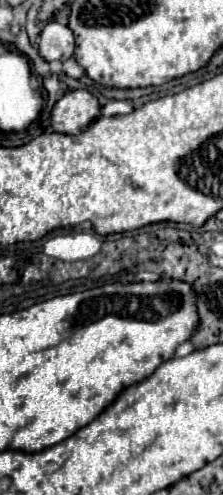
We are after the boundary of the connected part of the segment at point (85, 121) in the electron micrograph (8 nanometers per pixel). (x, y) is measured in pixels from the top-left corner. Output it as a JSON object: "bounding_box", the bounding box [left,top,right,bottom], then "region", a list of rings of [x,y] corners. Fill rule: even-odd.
{"bounding_box":[52,89,100,135],"region":[[[88,89],[68,91],[52,109],[52,129],[56,133],[76,135],[88,129],[100,117],[100,103]]]}

